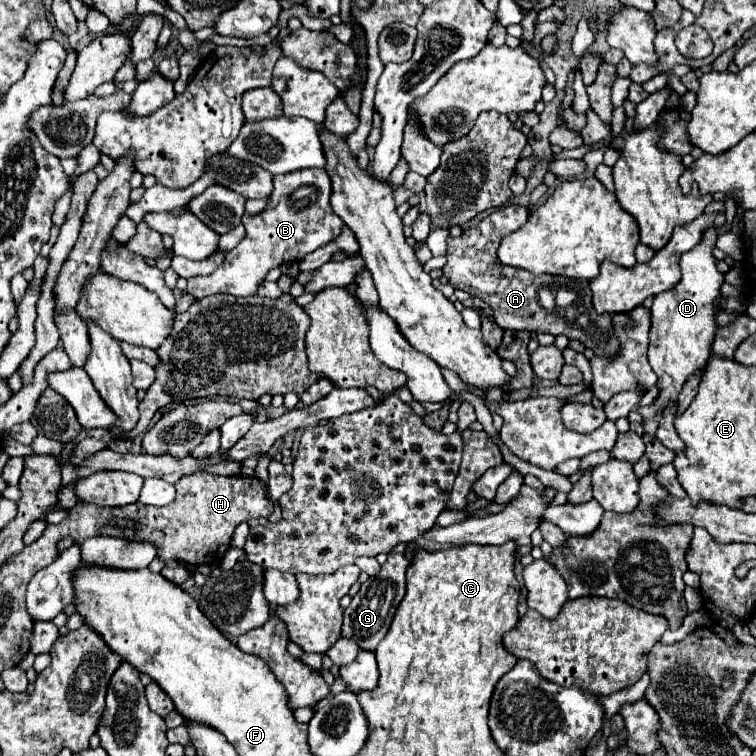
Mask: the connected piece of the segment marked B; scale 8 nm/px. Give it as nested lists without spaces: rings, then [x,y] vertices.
[[[305,168],[289,174],[273,176],[273,192],[269,204],[263,212],[251,216],[243,214],[241,222],[247,230],[245,238],[225,256],[223,264],[209,276],[189,278],[187,292],[193,298],[205,298],[211,294],[231,294],[231,296],[253,296],[263,284],[267,272],[285,262],[299,262],[309,252],[325,246],[329,240],[337,238],[343,222],[329,204],[331,180],[323,168]]]

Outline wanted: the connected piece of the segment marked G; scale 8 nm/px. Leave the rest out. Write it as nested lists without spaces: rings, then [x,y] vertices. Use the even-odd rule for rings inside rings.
[[[389,554],[387,562],[381,566],[375,578],[369,578],[361,584],[361,590],[353,596],[353,602],[345,608],[343,616],[343,634],[355,638],[361,650],[375,650],[377,644],[389,630],[389,624],[395,616],[399,602],[405,596],[405,572],[409,568],[409,560],[403,554]]]

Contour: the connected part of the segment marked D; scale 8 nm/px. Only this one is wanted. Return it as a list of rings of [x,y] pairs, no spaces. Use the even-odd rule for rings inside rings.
[[[707,228],[703,232],[701,242],[681,256],[681,282],[669,292],[661,292],[655,296],[651,306],[651,330],[649,330],[649,364],[657,374],[657,386],[661,390],[659,398],[649,406],[639,408],[643,418],[653,418],[657,412],[671,402],[677,402],[677,396],[685,384],[685,380],[709,360],[709,344],[713,344],[713,336],[717,332],[715,324],[715,300],[721,296],[723,274],[715,266],[713,248],[717,242],[717,228]]]

